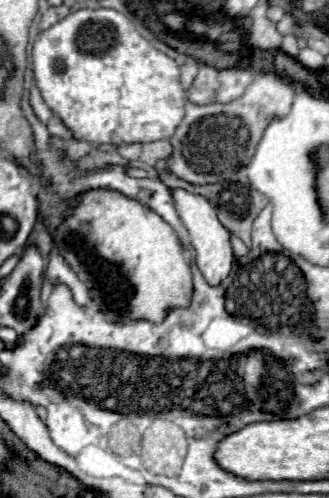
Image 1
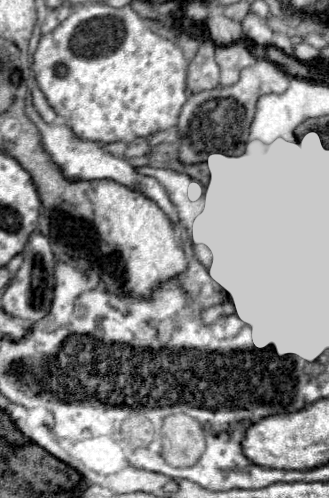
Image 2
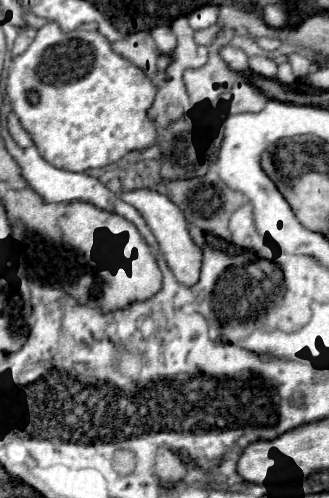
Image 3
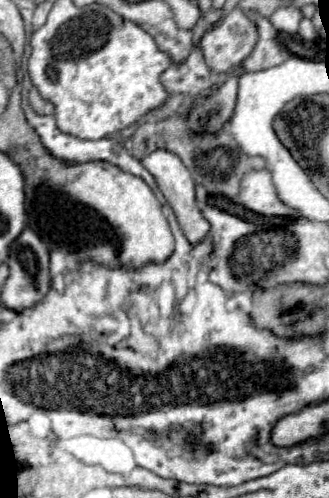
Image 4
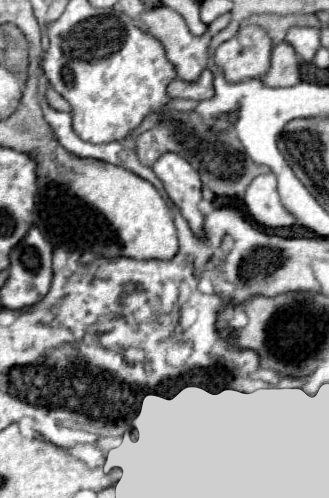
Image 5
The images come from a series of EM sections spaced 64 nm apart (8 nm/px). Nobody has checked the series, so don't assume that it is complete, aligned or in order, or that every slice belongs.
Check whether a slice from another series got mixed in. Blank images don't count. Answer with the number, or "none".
none

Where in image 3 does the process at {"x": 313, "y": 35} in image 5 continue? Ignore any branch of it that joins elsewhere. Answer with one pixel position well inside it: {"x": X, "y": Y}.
{"x": 262, "y": 65}

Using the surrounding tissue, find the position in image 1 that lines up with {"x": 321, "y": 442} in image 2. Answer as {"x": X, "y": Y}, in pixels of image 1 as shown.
{"x": 317, "y": 453}

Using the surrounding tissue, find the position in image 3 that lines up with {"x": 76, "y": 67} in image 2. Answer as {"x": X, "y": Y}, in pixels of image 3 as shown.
{"x": 46, "y": 91}

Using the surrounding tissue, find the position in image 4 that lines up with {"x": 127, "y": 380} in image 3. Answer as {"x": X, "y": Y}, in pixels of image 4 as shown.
{"x": 149, "y": 353}

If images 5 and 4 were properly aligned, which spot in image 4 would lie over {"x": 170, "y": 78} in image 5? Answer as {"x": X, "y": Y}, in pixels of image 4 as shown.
{"x": 159, "y": 69}

